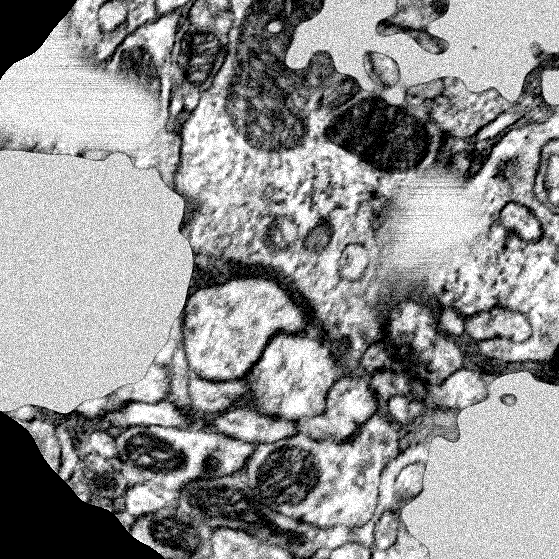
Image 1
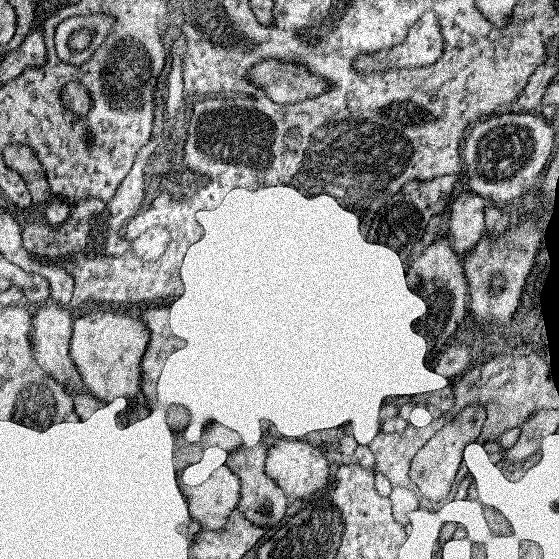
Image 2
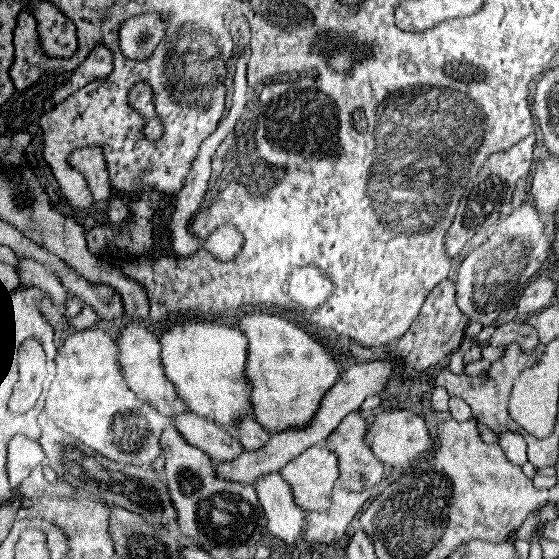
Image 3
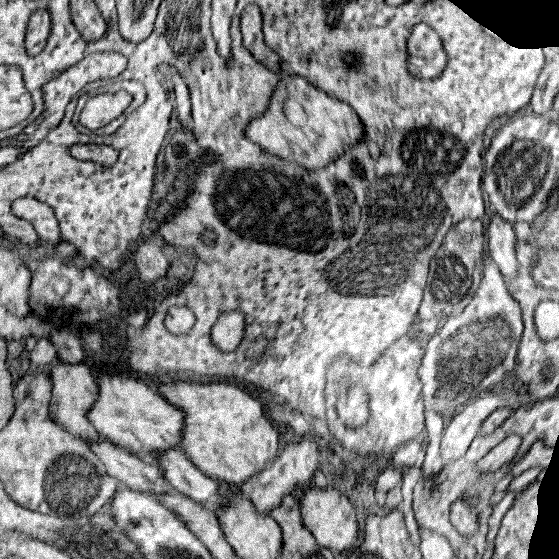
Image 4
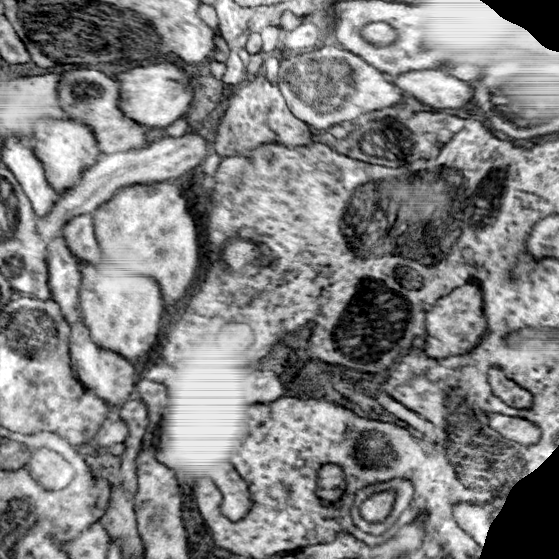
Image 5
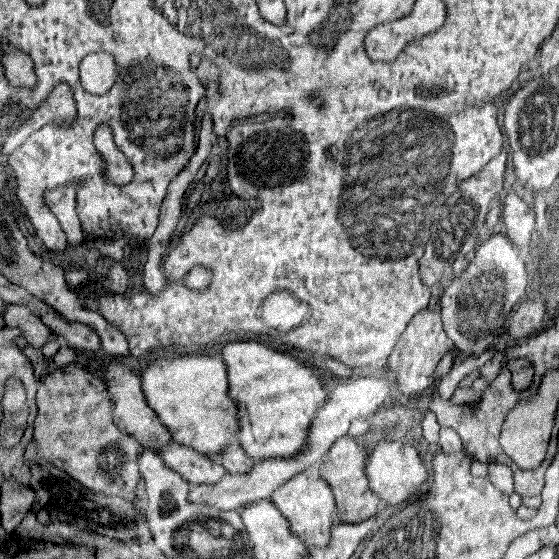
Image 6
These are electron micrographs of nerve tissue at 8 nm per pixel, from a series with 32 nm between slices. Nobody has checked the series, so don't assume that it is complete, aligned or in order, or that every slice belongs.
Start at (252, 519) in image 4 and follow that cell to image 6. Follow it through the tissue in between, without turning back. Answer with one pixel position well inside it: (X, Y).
(310, 506)

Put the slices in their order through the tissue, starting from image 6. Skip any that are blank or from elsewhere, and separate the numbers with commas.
6, 3, 2, 5, 1, 4

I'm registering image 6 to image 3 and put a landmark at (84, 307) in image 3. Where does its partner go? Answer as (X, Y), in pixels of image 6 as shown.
(64, 344)

